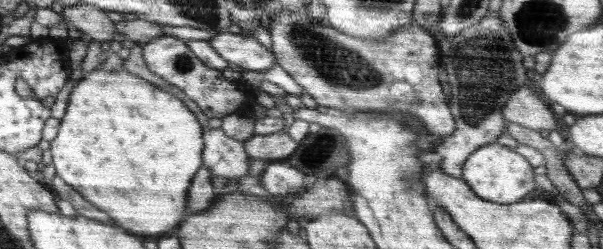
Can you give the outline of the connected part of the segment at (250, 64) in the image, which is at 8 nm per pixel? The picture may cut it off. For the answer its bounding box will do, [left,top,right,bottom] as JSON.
[210,33,277,70]

